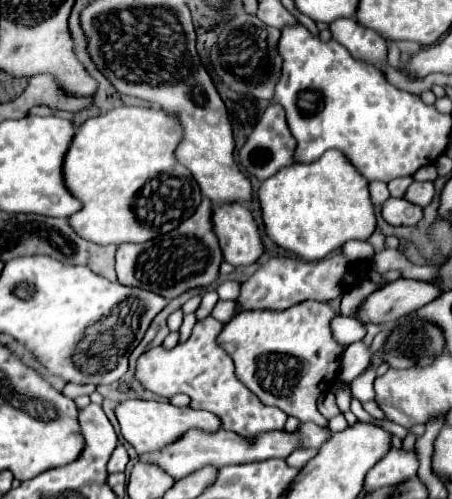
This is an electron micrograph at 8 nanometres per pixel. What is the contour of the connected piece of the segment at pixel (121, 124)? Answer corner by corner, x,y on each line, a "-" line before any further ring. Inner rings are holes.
117,107
105,115
83,121
75,131
63,161
65,187
79,197
83,205
83,209
67,219
69,225
73,225
73,231
95,245
145,243
157,235
173,231
185,221
185,217
191,217
201,203
201,191
193,181
193,175
173,155
179,139
179,123
161,109

